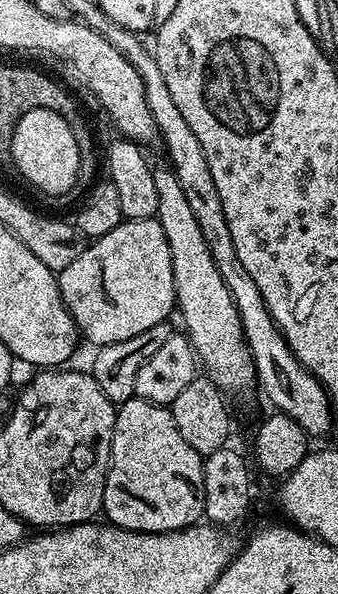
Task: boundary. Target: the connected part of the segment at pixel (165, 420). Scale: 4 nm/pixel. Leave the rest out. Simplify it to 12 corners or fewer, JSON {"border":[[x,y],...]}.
{"border":[[163,404],[116,409],[103,515],[116,488],[148,507],[128,532],[204,516],[198,455]]}

